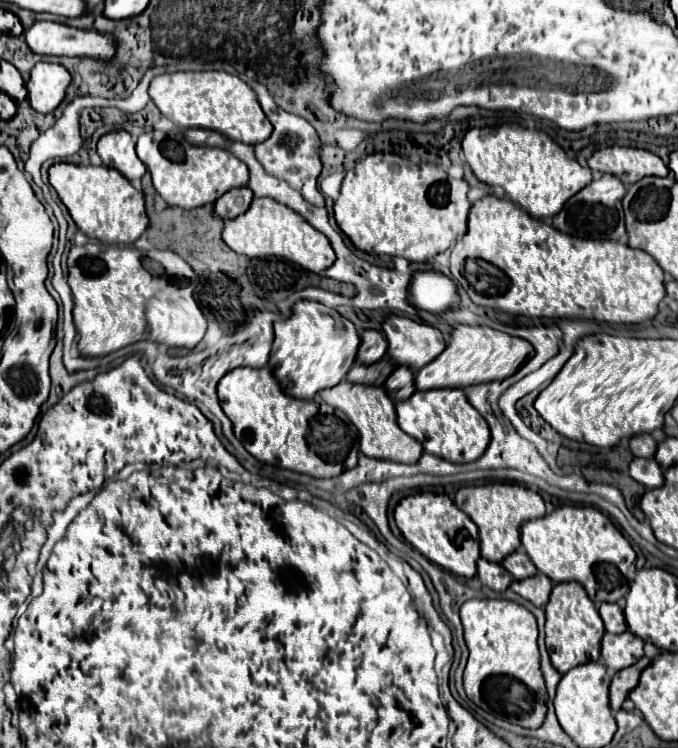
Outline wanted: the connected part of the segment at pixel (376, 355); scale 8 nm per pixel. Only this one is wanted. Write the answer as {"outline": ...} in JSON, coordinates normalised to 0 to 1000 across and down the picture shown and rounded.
{"outline":[[[537,443],[534,445],[534,461],[531,461],[531,469],[525,475],[525,483],[528,485],[555,485],[558,480],[563,480],[569,475],[569,467],[572,467],[572,456],[569,451],[560,445],[560,443]]]}

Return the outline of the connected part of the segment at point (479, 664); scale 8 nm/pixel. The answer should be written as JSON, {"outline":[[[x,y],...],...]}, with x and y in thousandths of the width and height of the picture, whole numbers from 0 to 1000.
{"outline":[[[693,801],[678,811],[678,828],[684,836],[684,854],[693,870],[687,894],[684,894],[684,921],[690,934],[708,948],[740,959],[758,969],[791,975],[799,969],[805,956],[805,918],[796,900],[796,876],[794,876],[794,838],[788,822],[746,801]]]}

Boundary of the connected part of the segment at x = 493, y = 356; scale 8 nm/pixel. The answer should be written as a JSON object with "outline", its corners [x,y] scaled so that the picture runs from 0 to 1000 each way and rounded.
{"outline":[[[676,434],[667,443],[664,461],[614,501],[614,520],[658,520],[676,517],[684,520],[690,515],[705,515],[714,509],[735,509],[758,501],[779,480],[788,477],[788,464],[767,451],[755,451],[749,445],[711,437],[711,434]]]}

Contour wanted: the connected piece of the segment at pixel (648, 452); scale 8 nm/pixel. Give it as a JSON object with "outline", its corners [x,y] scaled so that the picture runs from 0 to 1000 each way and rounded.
{"outline":[[[938,582],[929,587],[929,603],[935,611],[962,611],[968,606],[968,590],[959,582]]]}

